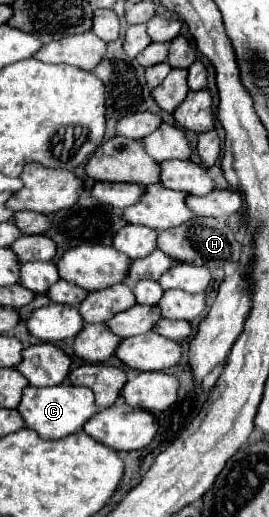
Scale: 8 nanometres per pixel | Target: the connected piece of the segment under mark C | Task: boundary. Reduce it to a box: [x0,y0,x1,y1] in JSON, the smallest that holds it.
[17,385,97,439]

